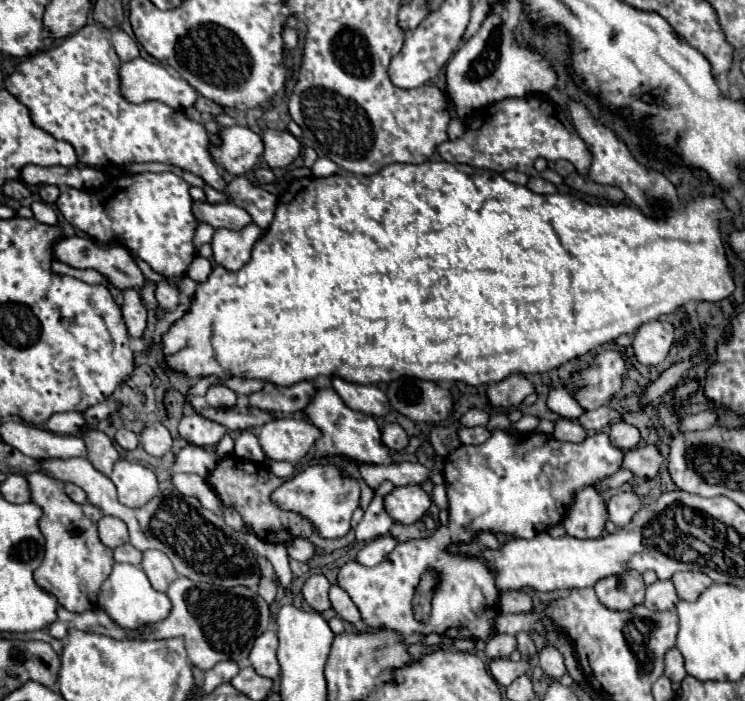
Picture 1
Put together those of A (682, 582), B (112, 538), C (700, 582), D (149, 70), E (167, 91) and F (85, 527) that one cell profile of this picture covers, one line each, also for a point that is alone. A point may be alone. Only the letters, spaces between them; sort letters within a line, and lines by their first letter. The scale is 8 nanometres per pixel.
A C
B
D E
F

